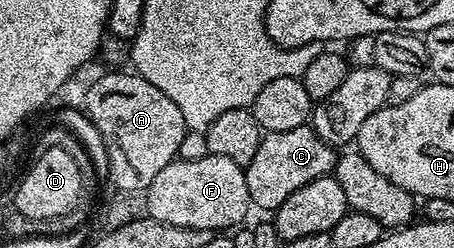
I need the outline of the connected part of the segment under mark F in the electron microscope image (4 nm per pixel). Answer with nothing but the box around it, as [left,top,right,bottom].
[144,153,251,231]

